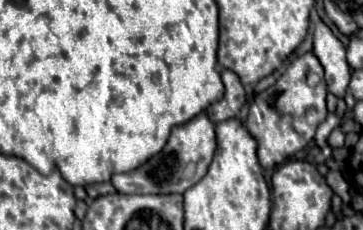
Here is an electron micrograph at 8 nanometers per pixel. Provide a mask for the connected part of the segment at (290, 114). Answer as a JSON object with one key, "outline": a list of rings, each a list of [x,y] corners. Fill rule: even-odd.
{"outline":[[[311,51],[301,57],[295,57],[285,67],[283,75],[277,79],[273,87],[255,95],[255,101],[251,105],[245,125],[259,143],[257,153],[263,169],[279,167],[281,163],[285,163],[285,159],[301,151],[313,139],[317,125],[327,117],[325,95],[327,95],[327,85],[323,81],[323,67],[319,65],[317,57]],[[309,73],[317,73],[321,77],[321,81],[315,87],[307,83]]]}

